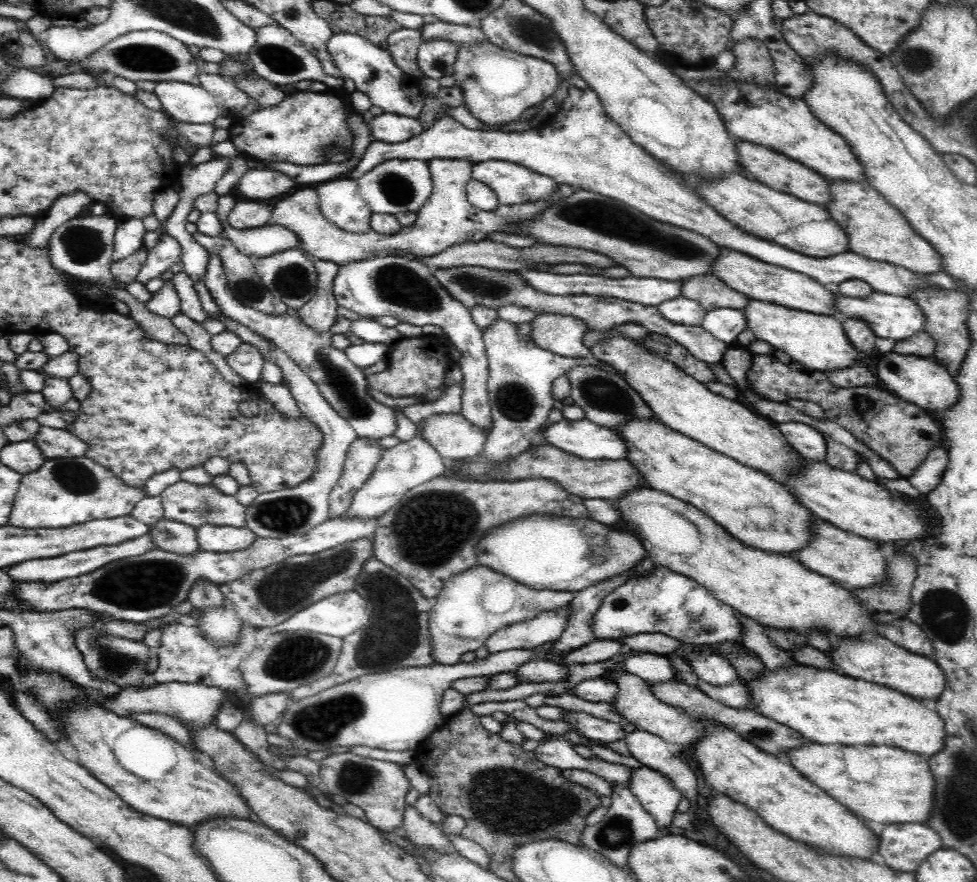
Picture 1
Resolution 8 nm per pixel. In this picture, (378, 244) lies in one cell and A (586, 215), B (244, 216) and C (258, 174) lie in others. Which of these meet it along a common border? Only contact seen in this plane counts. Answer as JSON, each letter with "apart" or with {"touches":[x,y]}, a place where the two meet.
{"A":{"touches":[534,215]},"B":{"touches":[269,214]},"C":{"touches":[286,194]}}

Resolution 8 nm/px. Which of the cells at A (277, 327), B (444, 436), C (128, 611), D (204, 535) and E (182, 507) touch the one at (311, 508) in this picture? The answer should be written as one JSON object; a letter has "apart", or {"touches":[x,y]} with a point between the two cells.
{"A":{"touches":[318,388]},"B":"apart","C":{"touches":[292,535]},"D":{"touches":[251,530]},"E":{"touches":[244,514]}}

